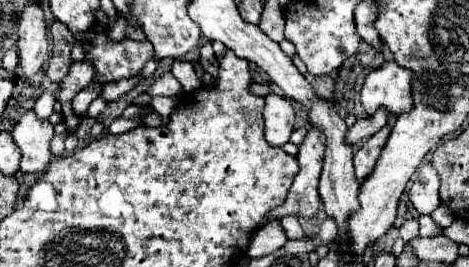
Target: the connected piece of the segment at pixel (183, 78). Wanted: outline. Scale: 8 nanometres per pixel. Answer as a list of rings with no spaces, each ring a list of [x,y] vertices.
[[[180,60],[174,62],[172,74],[178,78],[178,82],[184,86],[186,92],[194,92],[194,90],[202,88],[202,82],[200,82],[200,78],[190,62],[180,62]]]

